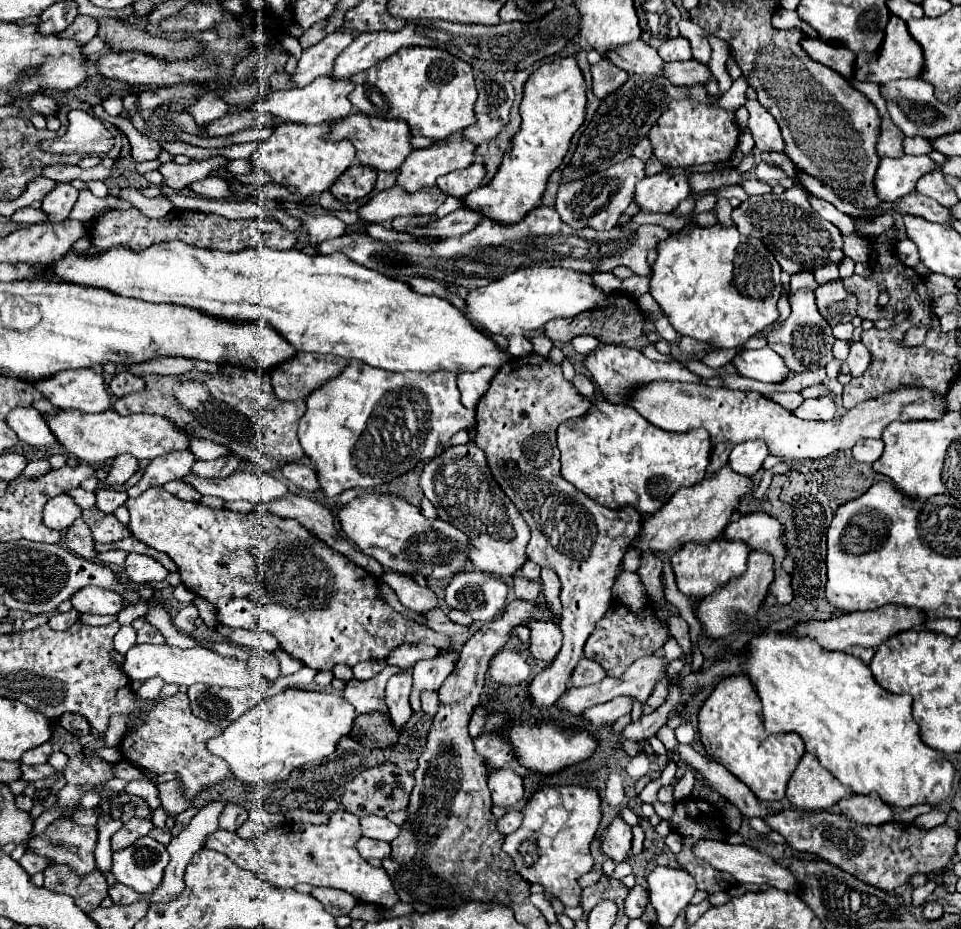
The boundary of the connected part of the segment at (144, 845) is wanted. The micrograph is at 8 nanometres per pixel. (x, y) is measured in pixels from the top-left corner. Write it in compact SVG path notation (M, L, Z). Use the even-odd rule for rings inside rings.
M141 837L131 847L125 847L125 851L113 853L111 873L139 895L151 895L161 885L167 863L169 853L165 845L151 837Z

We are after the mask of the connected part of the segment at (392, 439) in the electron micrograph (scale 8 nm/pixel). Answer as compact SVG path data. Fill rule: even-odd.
M351 359L337 377L311 391L305 399L307 411L299 419L297 435L319 475L325 495L335 497L351 487L377 487L389 483L391 479L413 471L419 463L427 463L441 455L457 431L475 425L475 413L461 405L455 379L457 375L445 371L431 375L391 373L387 369L363 365L359 359Z

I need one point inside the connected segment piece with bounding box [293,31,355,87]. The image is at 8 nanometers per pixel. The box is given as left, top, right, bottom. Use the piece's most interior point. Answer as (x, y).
(318, 60)

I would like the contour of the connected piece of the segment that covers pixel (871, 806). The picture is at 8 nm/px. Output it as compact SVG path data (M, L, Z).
M853 795L851 799L843 799L837 803L841 815L859 825L883 825L893 821L893 811L885 805L879 795Z

